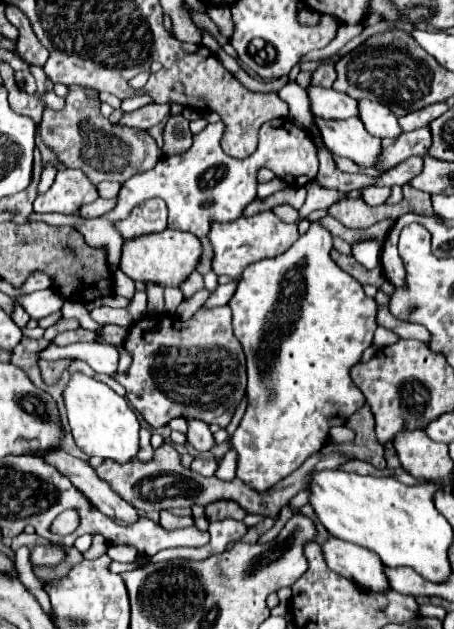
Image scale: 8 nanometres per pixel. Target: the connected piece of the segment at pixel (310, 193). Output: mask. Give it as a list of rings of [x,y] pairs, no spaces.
[[[309,182],[305,188],[307,188],[307,200],[305,200],[305,204],[301,206],[301,210],[299,210],[301,218],[307,218],[313,210],[329,208],[333,202],[337,202],[337,200],[341,200],[341,198],[345,196],[345,194],[337,194],[335,190],[319,188],[319,186],[313,184],[313,182]]]

